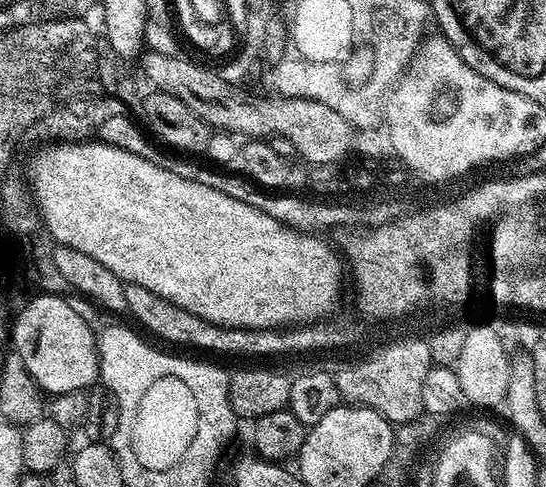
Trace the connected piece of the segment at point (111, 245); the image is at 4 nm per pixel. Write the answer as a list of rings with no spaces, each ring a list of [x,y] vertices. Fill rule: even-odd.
[[[99,140],[85,141],[57,141],[55,144],[45,145],[45,150],[40,150],[32,158],[32,192],[31,197],[34,199],[35,209],[38,211],[43,229],[52,233],[52,242],[61,246],[69,246],[70,248],[78,248],[78,252],[86,252],[86,256],[94,256],[94,260],[98,260],[98,264],[106,264],[106,268],[110,268],[110,272],[114,272],[125,284],[141,286],[142,288],[150,288],[150,292],[154,292],[158,296],[162,296],[166,300],[170,300],[174,304],[178,304],[178,308],[182,308],[186,312],[194,312],[194,316],[205,318],[208,322],[213,322],[216,326],[232,326],[235,330],[275,330],[277,328],[295,328],[301,324],[312,324],[323,314],[328,314],[336,306],[336,301],[340,298],[340,262],[336,259],[337,251],[333,249],[327,242],[323,242],[315,233],[301,232],[284,226],[278,220],[274,220],[274,216],[266,216],[266,212],[258,212],[258,208],[250,208],[250,204],[242,204],[242,200],[234,200],[234,196],[226,196],[226,192],[214,192],[214,188],[206,188],[206,184],[198,184],[194,180],[186,180],[182,176],[178,176],[174,172],[170,172],[166,168],[158,168],[154,164],[150,164],[150,160],[142,160],[142,156],[134,156],[134,152],[126,152],[117,146],[111,146]]]

